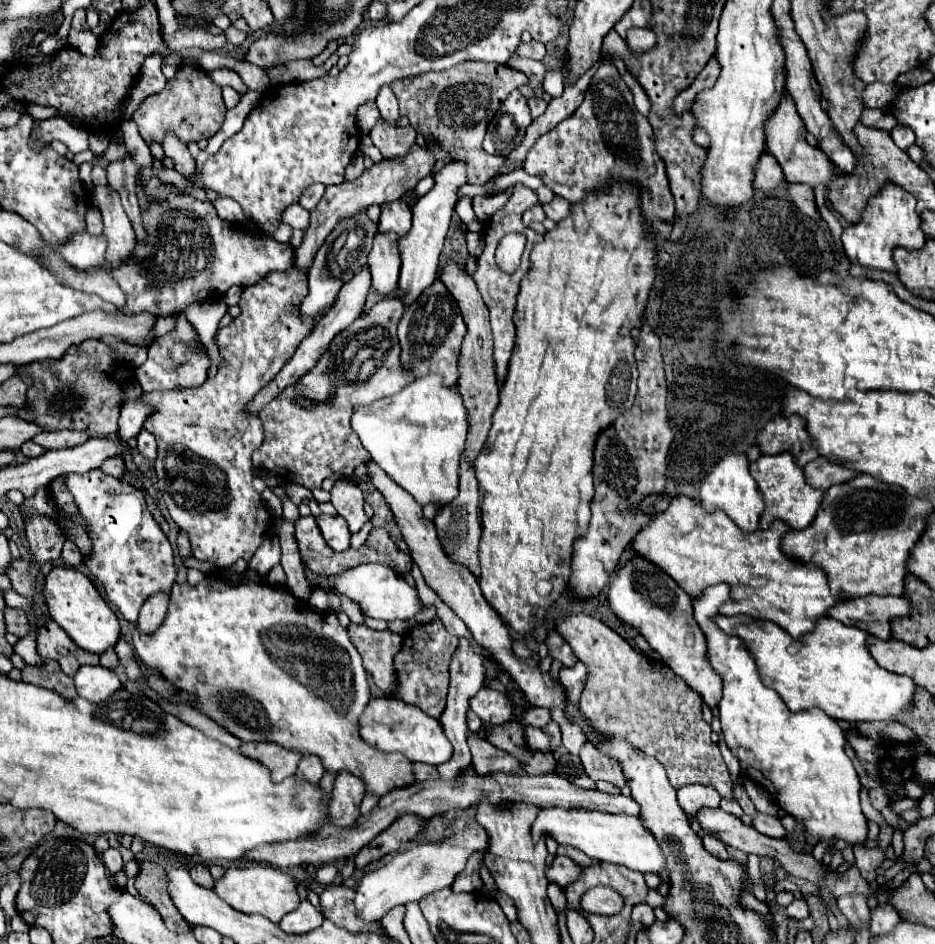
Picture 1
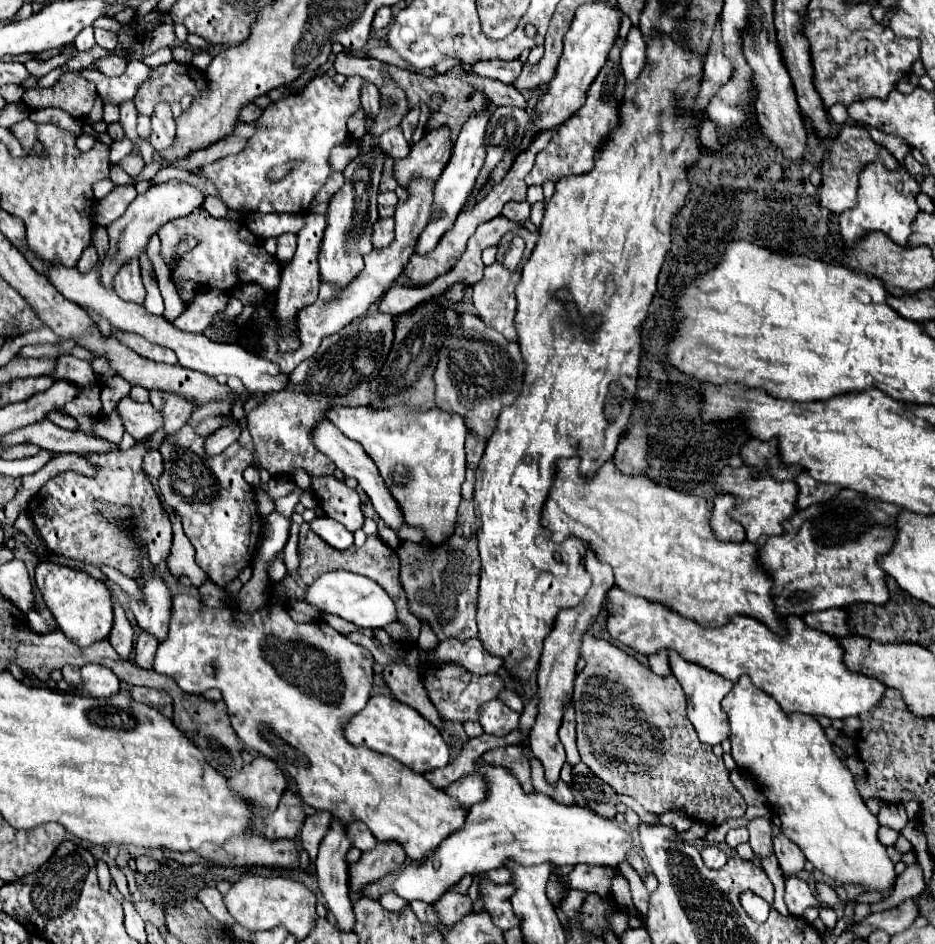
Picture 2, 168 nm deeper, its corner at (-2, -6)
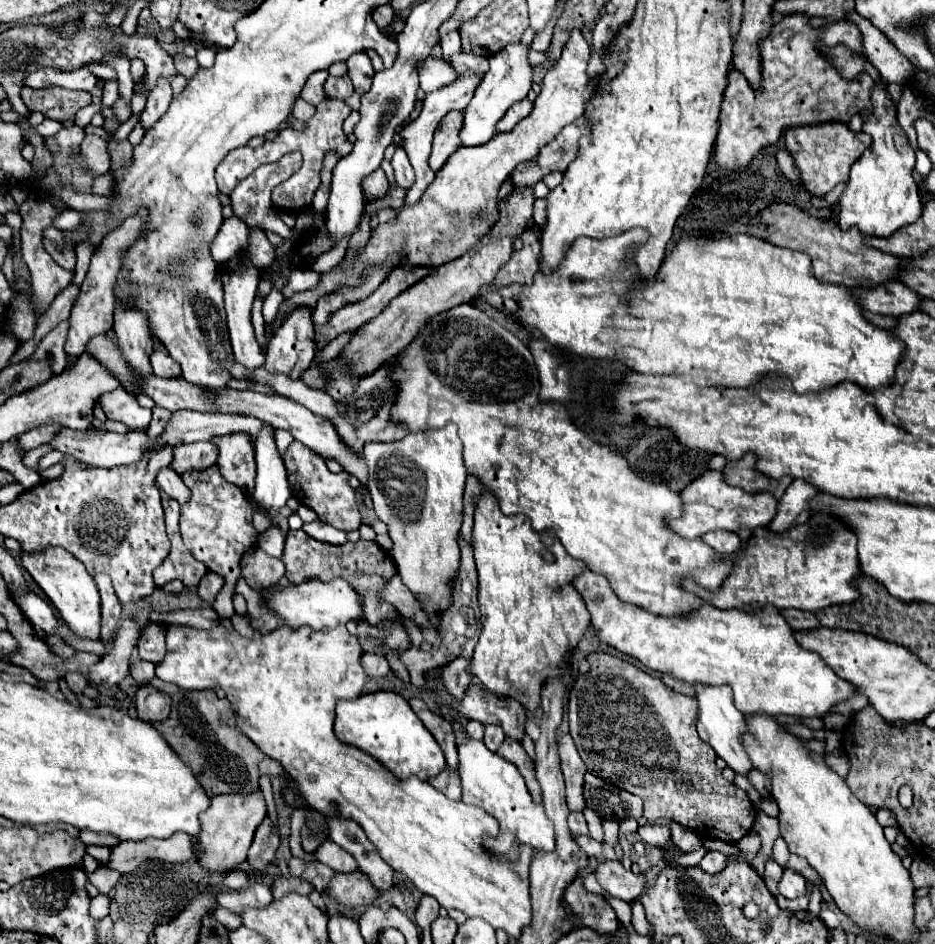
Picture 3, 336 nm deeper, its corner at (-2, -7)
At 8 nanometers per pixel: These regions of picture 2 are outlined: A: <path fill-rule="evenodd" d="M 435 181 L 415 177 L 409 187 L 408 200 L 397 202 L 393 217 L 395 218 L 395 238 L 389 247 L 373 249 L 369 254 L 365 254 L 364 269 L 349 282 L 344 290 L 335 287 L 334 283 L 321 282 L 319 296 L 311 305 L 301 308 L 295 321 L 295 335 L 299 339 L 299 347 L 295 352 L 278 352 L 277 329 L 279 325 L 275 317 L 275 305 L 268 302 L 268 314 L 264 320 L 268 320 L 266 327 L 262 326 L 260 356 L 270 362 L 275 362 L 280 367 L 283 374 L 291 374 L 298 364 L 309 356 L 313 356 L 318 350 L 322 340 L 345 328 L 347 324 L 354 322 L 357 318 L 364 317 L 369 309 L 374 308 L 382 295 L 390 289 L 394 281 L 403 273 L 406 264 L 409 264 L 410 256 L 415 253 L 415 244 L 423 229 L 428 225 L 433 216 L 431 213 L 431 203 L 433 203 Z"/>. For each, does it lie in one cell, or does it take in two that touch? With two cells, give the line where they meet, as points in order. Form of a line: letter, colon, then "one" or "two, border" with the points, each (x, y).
A: one

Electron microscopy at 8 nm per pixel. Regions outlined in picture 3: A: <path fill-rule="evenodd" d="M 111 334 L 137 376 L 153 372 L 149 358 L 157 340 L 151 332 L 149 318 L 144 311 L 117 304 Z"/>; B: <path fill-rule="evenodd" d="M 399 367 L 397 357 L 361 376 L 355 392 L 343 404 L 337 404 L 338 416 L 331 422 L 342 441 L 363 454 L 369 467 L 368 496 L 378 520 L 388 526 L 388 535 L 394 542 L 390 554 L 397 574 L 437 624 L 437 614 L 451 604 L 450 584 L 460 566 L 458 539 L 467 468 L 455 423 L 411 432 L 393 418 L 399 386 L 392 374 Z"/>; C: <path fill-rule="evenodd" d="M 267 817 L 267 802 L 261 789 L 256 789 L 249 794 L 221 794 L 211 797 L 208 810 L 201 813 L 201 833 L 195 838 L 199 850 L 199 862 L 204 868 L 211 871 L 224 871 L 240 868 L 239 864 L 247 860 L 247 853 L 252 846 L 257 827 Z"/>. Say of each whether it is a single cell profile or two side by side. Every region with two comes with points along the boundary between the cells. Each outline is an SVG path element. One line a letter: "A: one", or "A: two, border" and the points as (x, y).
A: one
B: two, border (410, 431), (406, 436), (395, 440), (368, 440), (362, 446), (362, 452)
C: one

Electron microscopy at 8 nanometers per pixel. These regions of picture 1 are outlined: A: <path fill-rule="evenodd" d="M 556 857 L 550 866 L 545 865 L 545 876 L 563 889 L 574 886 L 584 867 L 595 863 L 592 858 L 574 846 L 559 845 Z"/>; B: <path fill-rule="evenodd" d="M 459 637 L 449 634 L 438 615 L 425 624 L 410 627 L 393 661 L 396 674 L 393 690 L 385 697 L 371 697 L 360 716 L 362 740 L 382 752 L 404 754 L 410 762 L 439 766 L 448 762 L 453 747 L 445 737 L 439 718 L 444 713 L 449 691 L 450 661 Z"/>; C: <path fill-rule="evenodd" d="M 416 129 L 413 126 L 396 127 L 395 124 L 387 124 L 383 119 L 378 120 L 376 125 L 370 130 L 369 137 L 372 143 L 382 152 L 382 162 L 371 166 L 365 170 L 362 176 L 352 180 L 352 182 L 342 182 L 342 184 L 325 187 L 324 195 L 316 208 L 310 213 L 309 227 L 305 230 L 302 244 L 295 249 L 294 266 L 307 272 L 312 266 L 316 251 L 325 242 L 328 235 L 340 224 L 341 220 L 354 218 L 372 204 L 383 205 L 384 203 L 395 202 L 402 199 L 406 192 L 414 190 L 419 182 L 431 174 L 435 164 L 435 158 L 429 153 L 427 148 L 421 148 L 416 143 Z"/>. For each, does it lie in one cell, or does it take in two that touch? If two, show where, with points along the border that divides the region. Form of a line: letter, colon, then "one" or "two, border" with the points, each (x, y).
A: two, border (556, 855), (563, 853), (582, 868)
B: two, border (385, 697), (395, 697), (405, 703), (417, 705), (423, 711), (438, 719)
C: two, border (414, 145), (401, 159), (384, 159)

